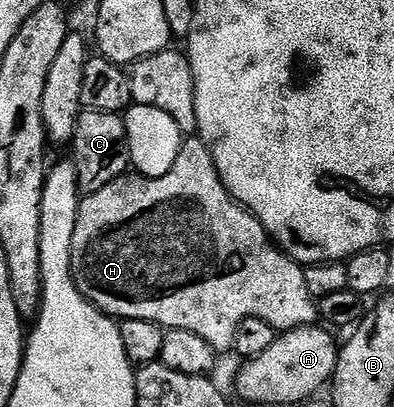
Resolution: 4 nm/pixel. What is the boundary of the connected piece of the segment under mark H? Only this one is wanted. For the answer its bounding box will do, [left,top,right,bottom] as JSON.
[71,138,320,354]

